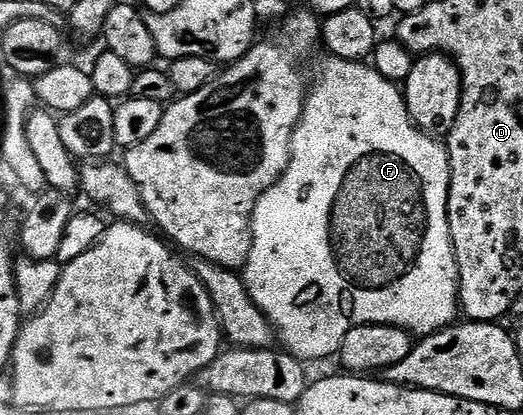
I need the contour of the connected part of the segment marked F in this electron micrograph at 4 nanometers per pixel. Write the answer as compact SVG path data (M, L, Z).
M327 58L327 63L323 65L322 72L318 75L318 80L313 80L312 90L306 96L306 106L302 109L302 119L298 123L298 127L294 130L294 140L290 146L290 164L288 169L282 175L280 181L276 181L276 185L272 185L272 189L268 189L260 197L260 201L254 210L254 222L252 223L252 249L250 256L244 268L244 278L246 280L246 288L252 297L252 301L256 301L256 305L269 319L273 325L277 338L280 340L281 346L289 351L291 355L296 356L303 361L309 359L326 359L329 355L337 356L342 349L342 339L354 327L360 325L368 325L369 323L386 323L389 327L403 327L406 331L413 333L418 337L435 335L437 331L443 331L445 327L451 326L459 318L460 302L458 299L458 262L454 256L454 246L452 245L452 237L450 236L450 226L448 225L448 193L450 192L450 152L447 144L442 143L441 138L435 137L429 131L423 131L421 127L417 127L414 118L408 113L406 108L406 97L403 88L399 84L388 81L375 71L373 66L367 65L365 62L359 61L349 63L347 59Z

